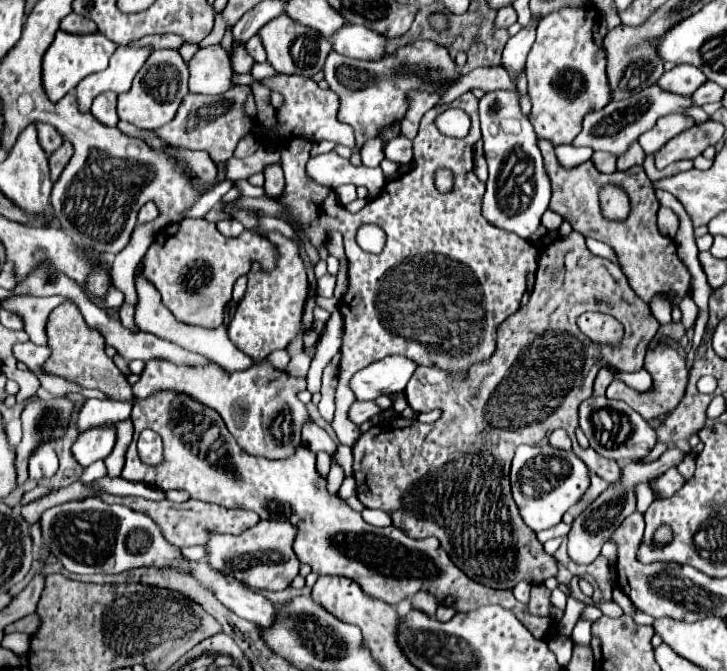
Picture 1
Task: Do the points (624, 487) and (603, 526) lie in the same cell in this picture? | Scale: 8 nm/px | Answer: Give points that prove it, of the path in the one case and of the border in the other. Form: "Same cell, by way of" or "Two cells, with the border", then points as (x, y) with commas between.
Same cell, by way of (613, 506)

